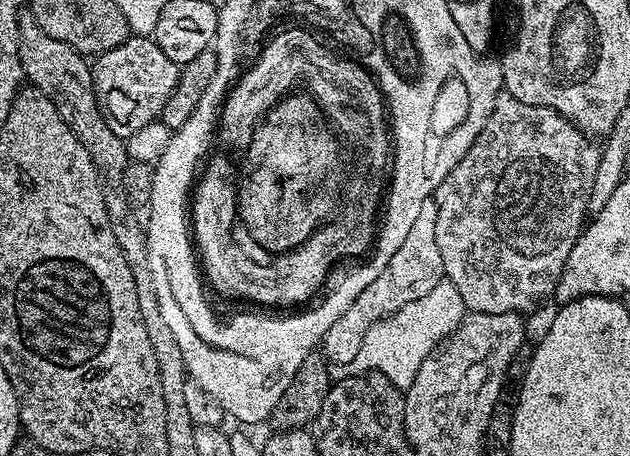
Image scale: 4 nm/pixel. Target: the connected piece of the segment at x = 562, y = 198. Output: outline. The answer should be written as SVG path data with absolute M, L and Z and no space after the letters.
M500 93L495 98L491 115L479 136L473 141L469 153L465 153L465 157L457 161L455 168L443 176L433 196L437 205L437 249L441 249L443 274L457 289L457 293L461 293L461 301L468 312L528 313L527 311L533 310L546 295L547 298L554 296L555 286L565 266L565 259L572 252L574 243L584 230L583 214L588 214L593 181L597 177L600 148L594 147L590 142L594 143L571 123L570 118L563 116L555 108L547 108L538 102L522 103L517 101L517 97L506 93Z

